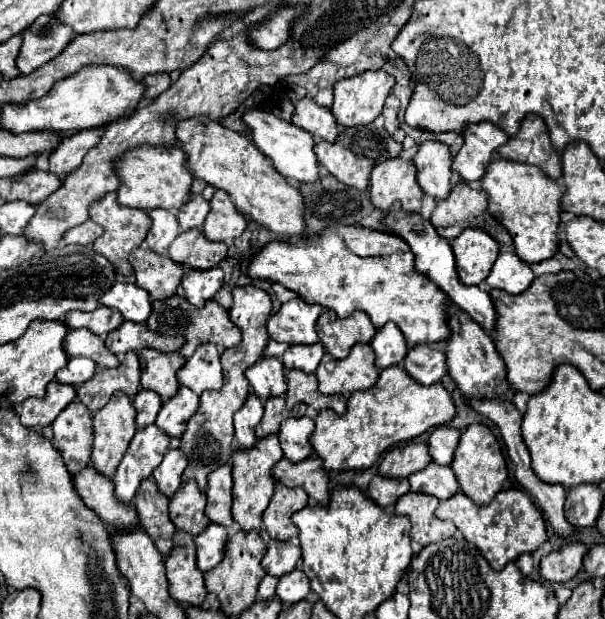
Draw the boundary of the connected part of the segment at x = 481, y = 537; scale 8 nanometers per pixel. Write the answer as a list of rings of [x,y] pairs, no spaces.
[[[502,489],[488,505],[480,507],[462,491],[458,491],[438,505],[436,517],[442,521],[452,521],[460,529],[460,533],[480,549],[484,559],[496,571],[504,569],[506,563],[516,561],[522,553],[536,551],[548,539],[540,511],[532,503],[532,499],[520,489]]]

